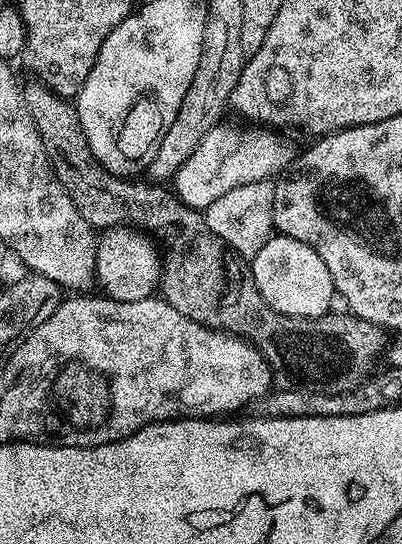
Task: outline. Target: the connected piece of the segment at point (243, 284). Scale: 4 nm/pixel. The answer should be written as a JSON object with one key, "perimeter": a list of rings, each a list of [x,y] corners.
{"perimeter":[[[32,79],[29,85],[25,84],[22,92],[26,111],[30,111],[30,119],[34,119],[38,135],[42,135],[42,147],[46,147],[46,155],[56,178],[70,195],[74,207],[78,207],[82,219],[86,219],[86,223],[90,223],[97,231],[112,229],[115,225],[129,225],[151,235],[157,242],[164,241],[165,250],[163,249],[162,253],[158,289],[164,300],[170,303],[170,307],[174,307],[174,311],[182,311],[182,315],[186,315],[186,319],[194,319],[194,323],[208,325],[211,329],[223,329],[225,333],[233,333],[236,337],[251,342],[268,360],[273,374],[277,378],[285,377],[288,380],[285,382],[297,389],[313,389],[327,393],[350,391],[373,372],[372,364],[376,361],[376,352],[386,343],[385,334],[379,325],[371,325],[348,311],[329,311],[323,317],[287,317],[274,311],[262,299],[245,262],[229,250],[221,237],[210,231],[201,210],[184,205],[175,192],[163,184],[119,177],[106,171],[106,167],[102,167],[102,163],[98,163],[90,151],[88,140],[82,131],[82,123],[78,119],[78,111],[69,98],[58,96],[39,79]]]}

